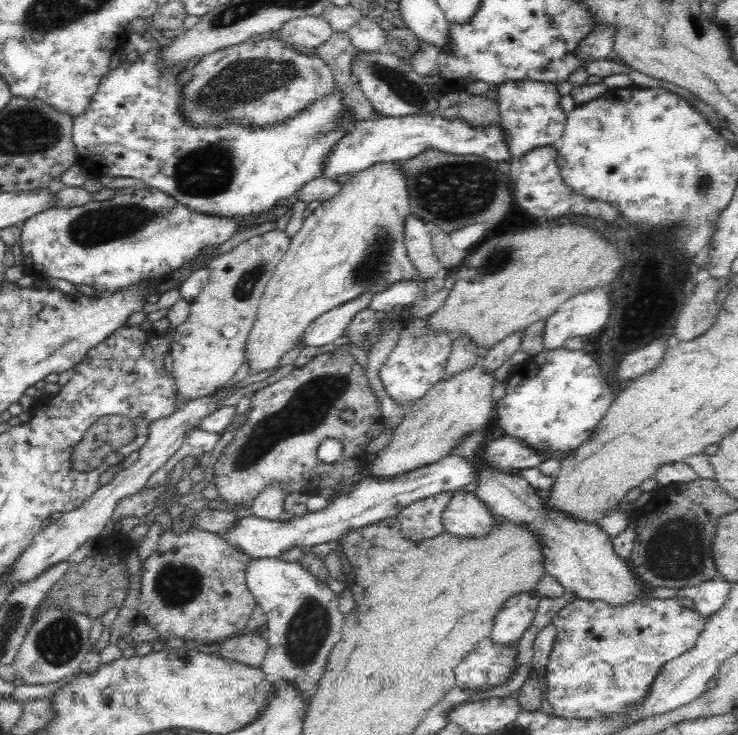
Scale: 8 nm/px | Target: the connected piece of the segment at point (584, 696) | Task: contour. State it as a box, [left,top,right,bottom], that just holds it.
[545,596,706,718]

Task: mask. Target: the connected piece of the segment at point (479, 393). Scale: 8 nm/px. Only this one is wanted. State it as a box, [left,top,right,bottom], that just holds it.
[368,364,495,479]

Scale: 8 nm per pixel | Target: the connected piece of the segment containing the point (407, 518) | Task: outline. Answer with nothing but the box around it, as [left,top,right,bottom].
[395,492,451,541]

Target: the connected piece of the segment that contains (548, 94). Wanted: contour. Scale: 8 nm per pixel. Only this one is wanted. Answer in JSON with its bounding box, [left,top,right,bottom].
[497,80,567,160]

